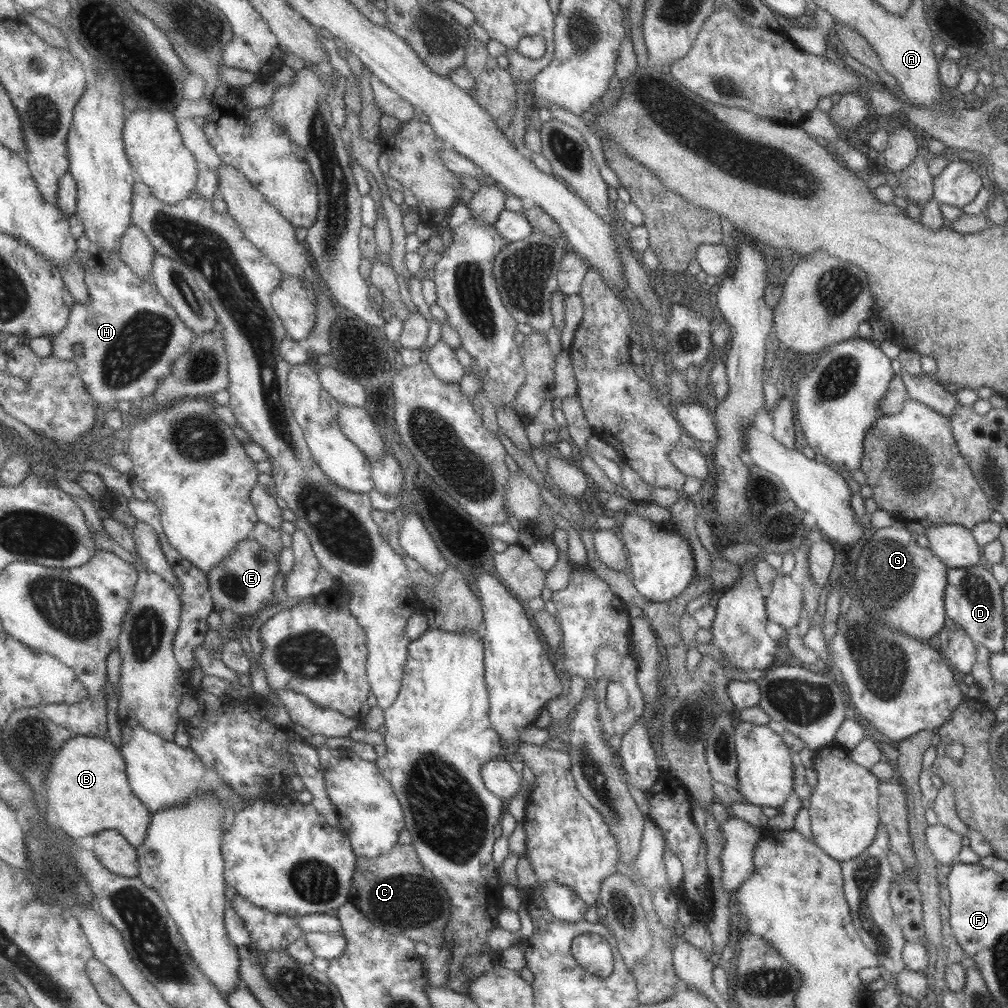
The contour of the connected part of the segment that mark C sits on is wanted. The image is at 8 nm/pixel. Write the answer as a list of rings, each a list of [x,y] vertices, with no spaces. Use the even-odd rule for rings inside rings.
[[[397,843],[388,855],[358,857],[350,901],[376,925],[403,933],[415,942],[439,948],[445,942],[443,934],[451,918],[452,899],[434,872],[425,868],[412,843]]]

